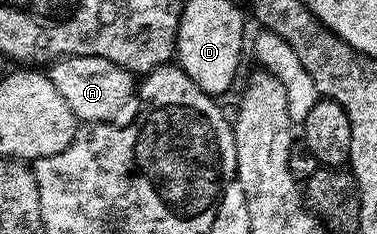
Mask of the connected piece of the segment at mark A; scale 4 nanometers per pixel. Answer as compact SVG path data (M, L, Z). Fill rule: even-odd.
M71 54L68 58L59 58L48 67L47 73L51 84L59 91L59 96L67 100L74 119L85 121L85 124L98 122L116 123L120 114L136 111L139 106L138 83L132 70L125 69L118 62L112 62L99 56Z

